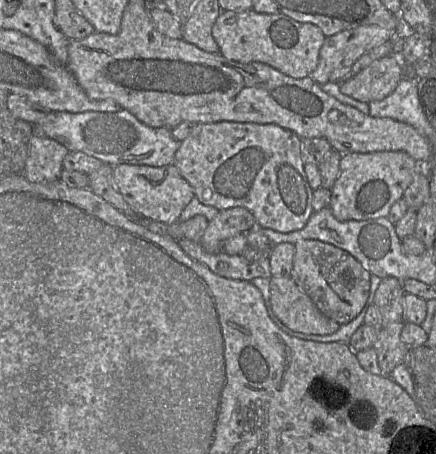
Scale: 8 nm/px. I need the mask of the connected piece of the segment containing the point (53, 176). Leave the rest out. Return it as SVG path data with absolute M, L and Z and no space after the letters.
M34 135L21 174L34 183L57 181L60 179L63 161L68 153L69 150L57 141L43 135Z

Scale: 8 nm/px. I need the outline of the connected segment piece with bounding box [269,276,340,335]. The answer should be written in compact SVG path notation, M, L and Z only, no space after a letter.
M290 276L269 279L272 311L288 328L316 335L333 334L339 329L340 324L322 314Z

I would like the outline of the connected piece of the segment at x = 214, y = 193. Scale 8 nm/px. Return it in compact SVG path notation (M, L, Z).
M233 121L195 124L190 134L179 144L173 164L193 188L200 203L219 211L246 208L254 216L256 228L282 233L300 230L314 212L313 190L304 171L302 140L294 132L276 124Z

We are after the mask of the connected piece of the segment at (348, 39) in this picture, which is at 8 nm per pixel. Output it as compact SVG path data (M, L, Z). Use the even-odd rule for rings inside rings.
M378 25L359 26L354 29L344 30L325 38L320 50L319 61L310 77L319 85L328 82L343 82L351 77L346 77L350 67L367 51L389 40L396 34L396 30L389 30Z

